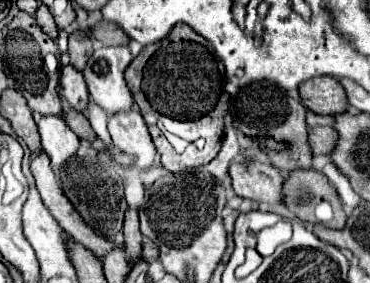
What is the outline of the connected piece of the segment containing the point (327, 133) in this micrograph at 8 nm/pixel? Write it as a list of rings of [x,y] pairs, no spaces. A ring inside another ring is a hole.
[[[313,127],[309,129],[313,155],[331,155],[337,147],[339,133],[333,127]]]

